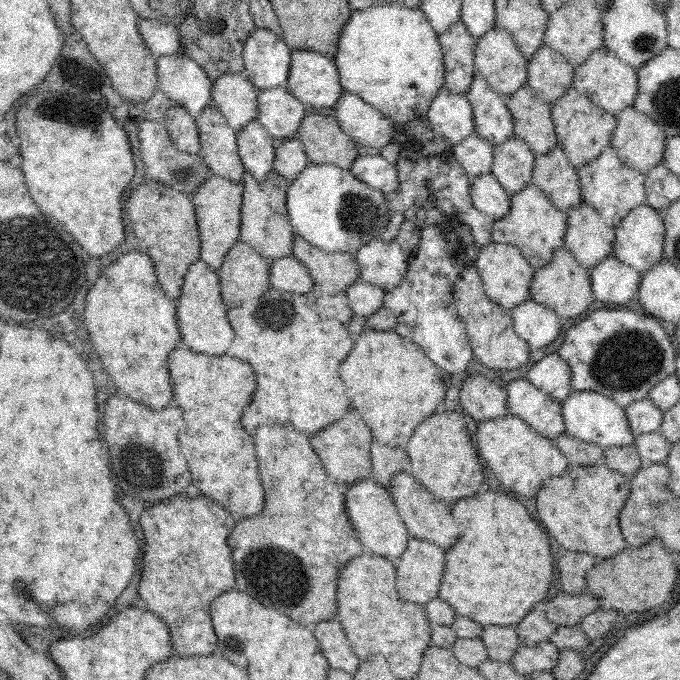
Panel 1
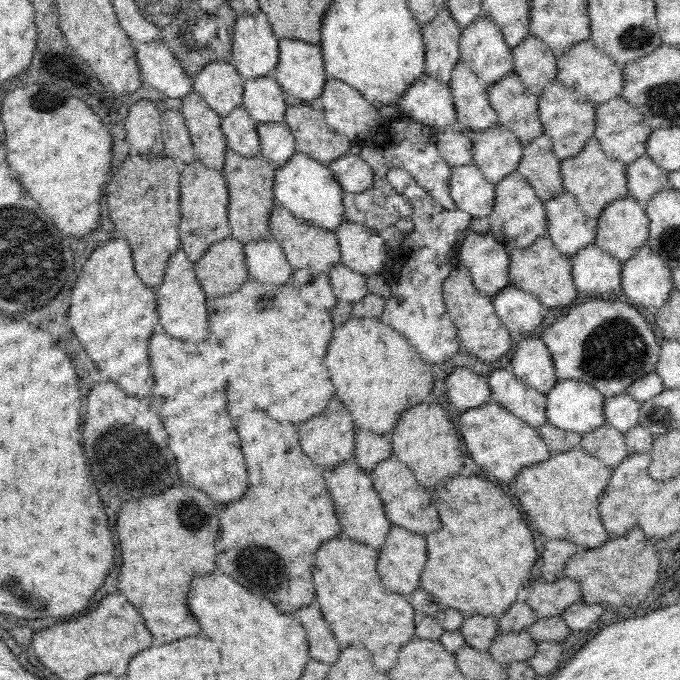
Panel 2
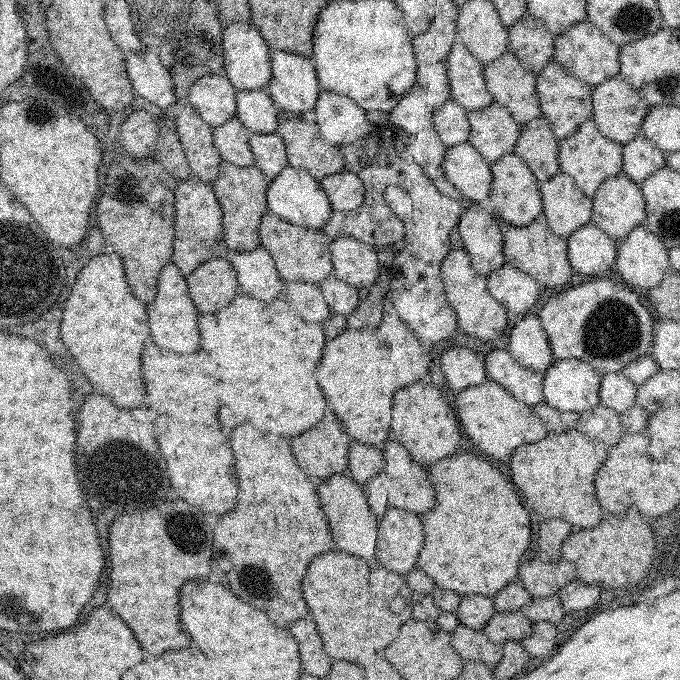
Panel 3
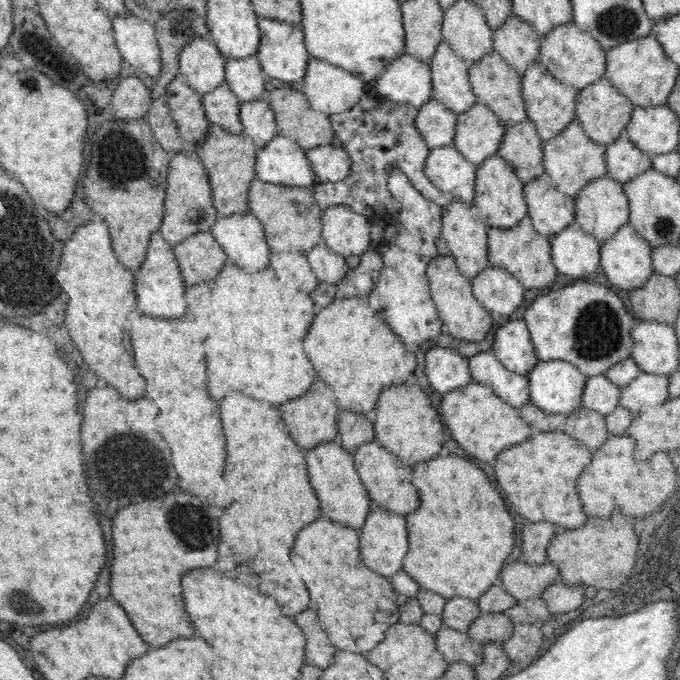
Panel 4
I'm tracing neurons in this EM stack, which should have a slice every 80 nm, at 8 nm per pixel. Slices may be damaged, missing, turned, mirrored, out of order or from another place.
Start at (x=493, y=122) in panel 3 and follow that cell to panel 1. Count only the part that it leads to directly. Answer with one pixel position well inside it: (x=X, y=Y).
(x=513, y=163)

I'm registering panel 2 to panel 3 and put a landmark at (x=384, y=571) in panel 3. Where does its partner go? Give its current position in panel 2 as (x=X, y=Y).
(x=382, y=588)

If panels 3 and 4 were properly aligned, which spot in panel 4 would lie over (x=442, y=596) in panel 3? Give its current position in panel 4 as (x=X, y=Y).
(x=432, y=602)

